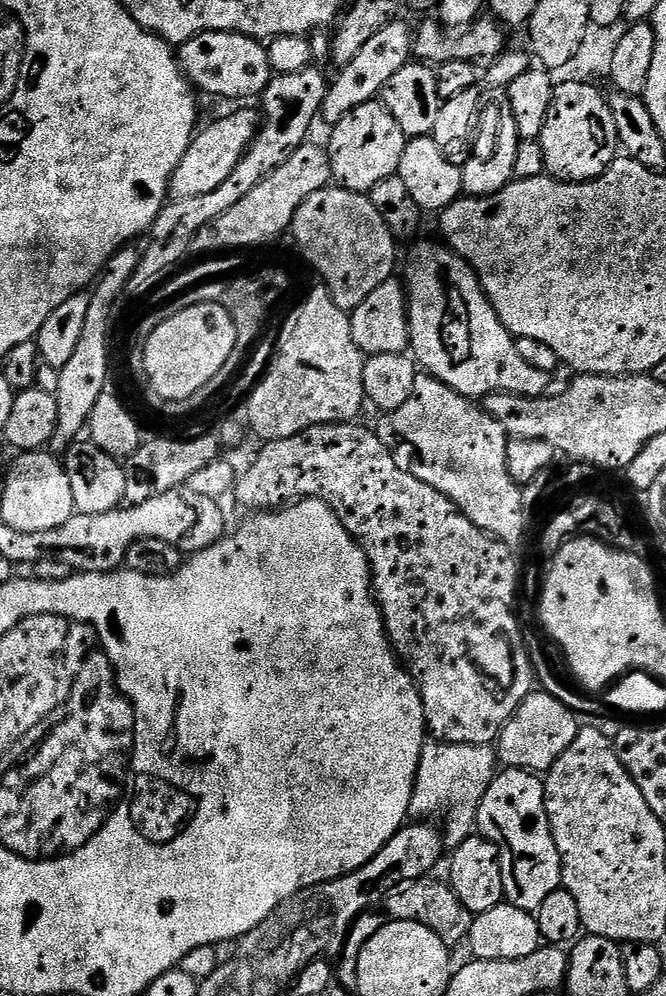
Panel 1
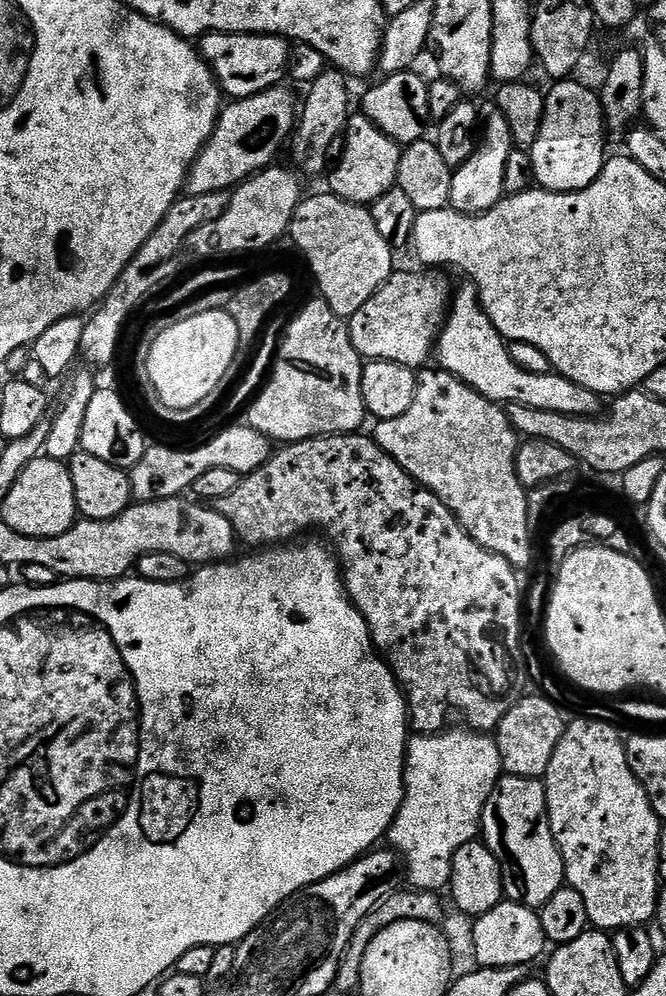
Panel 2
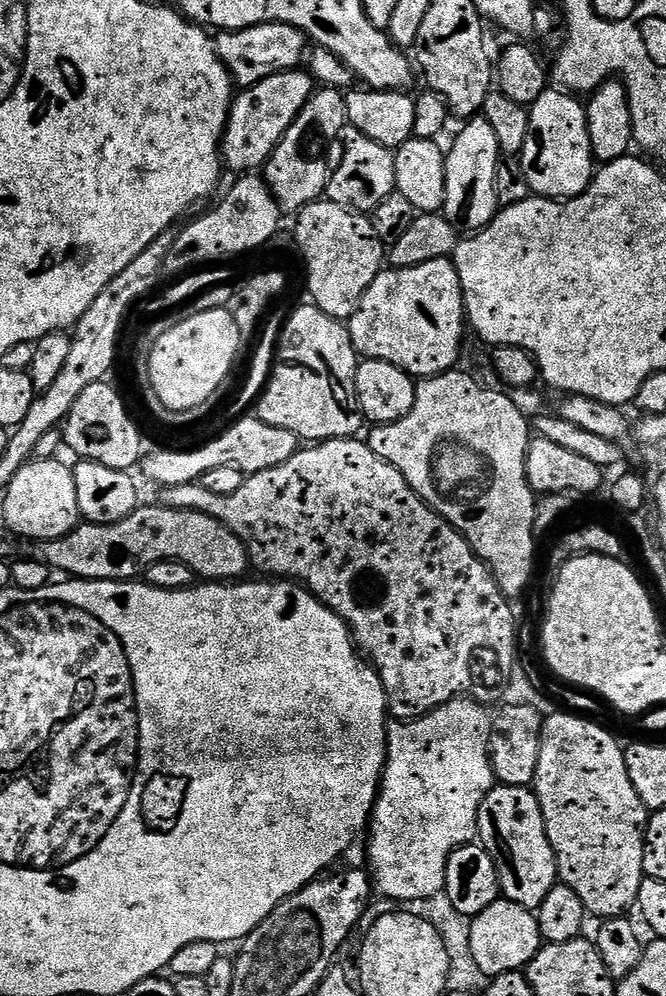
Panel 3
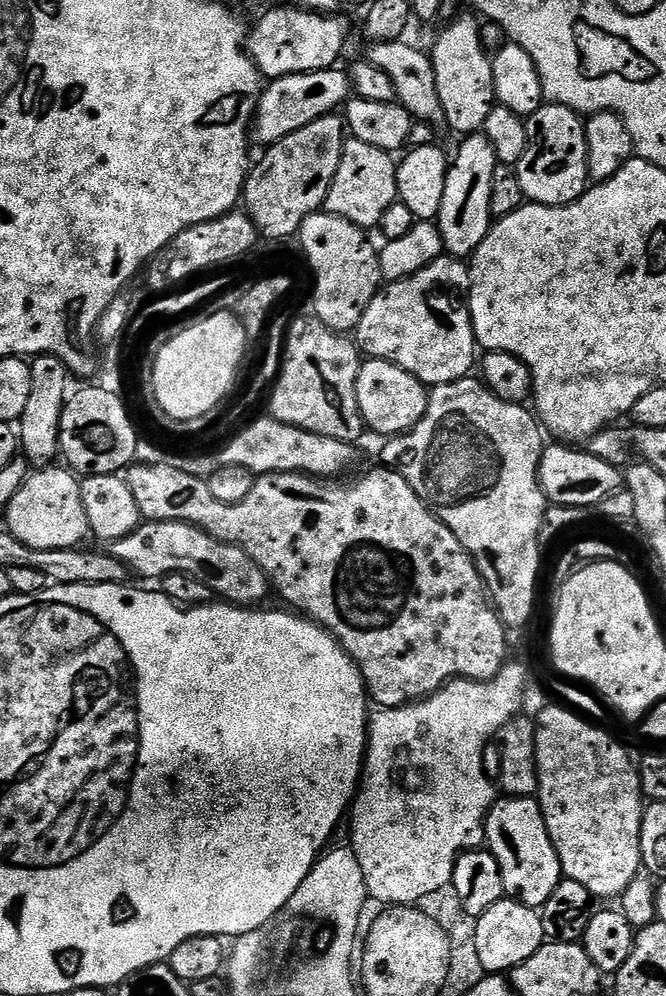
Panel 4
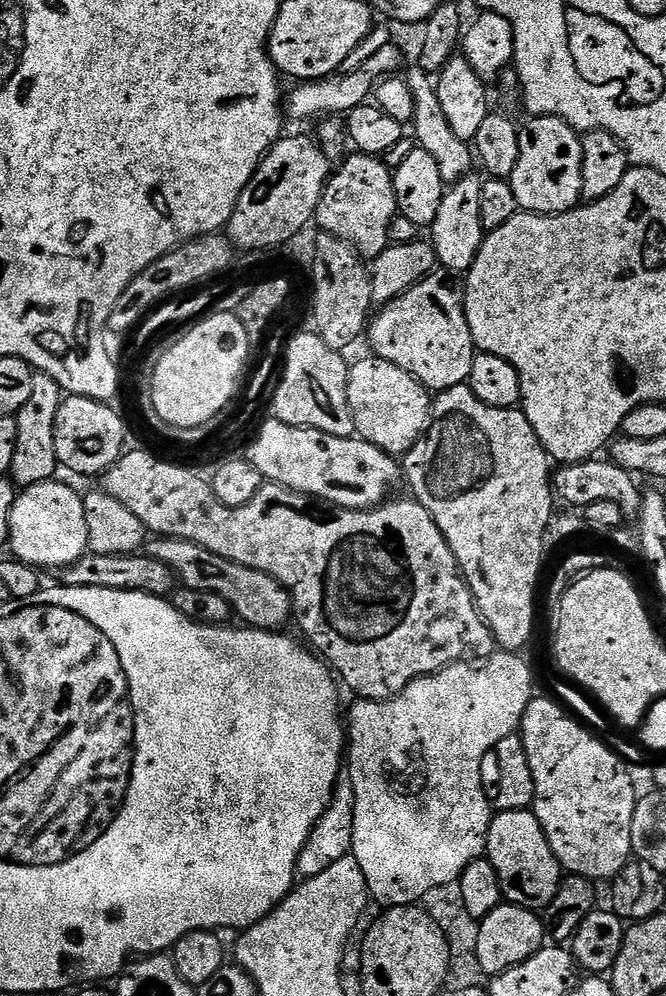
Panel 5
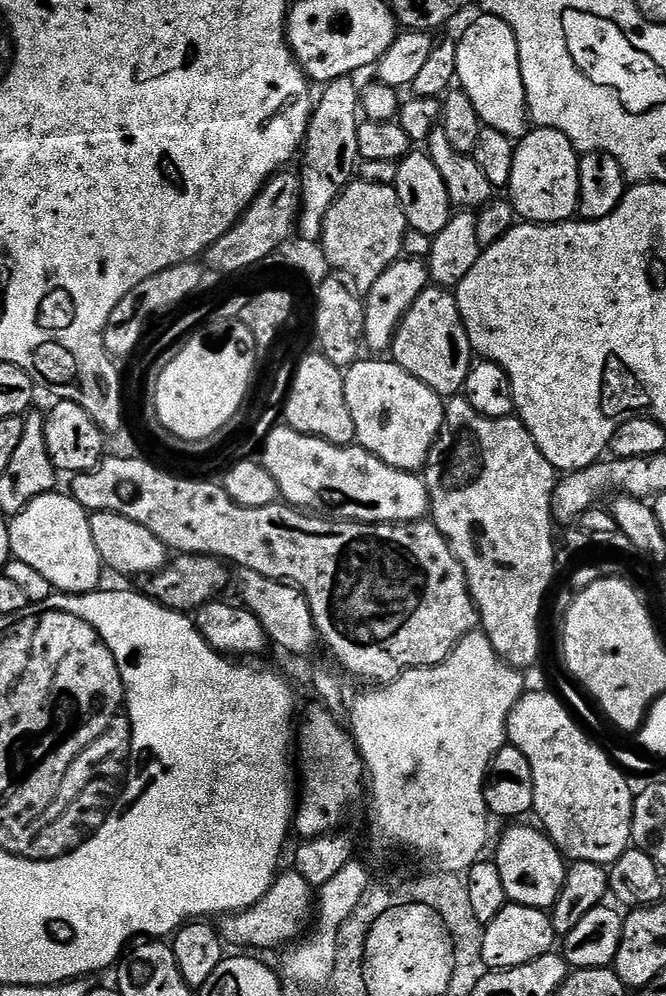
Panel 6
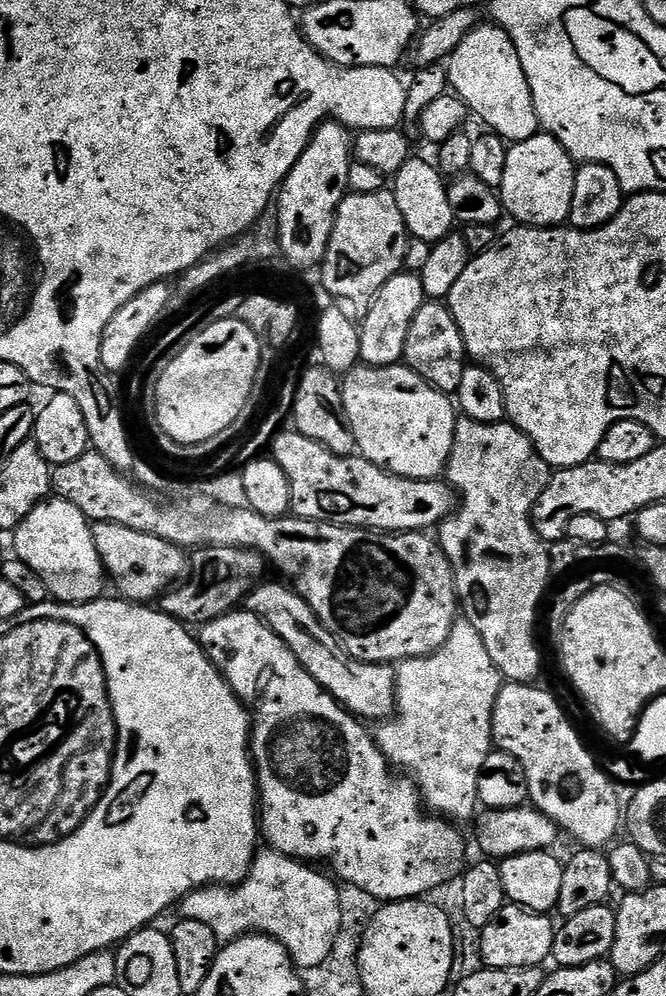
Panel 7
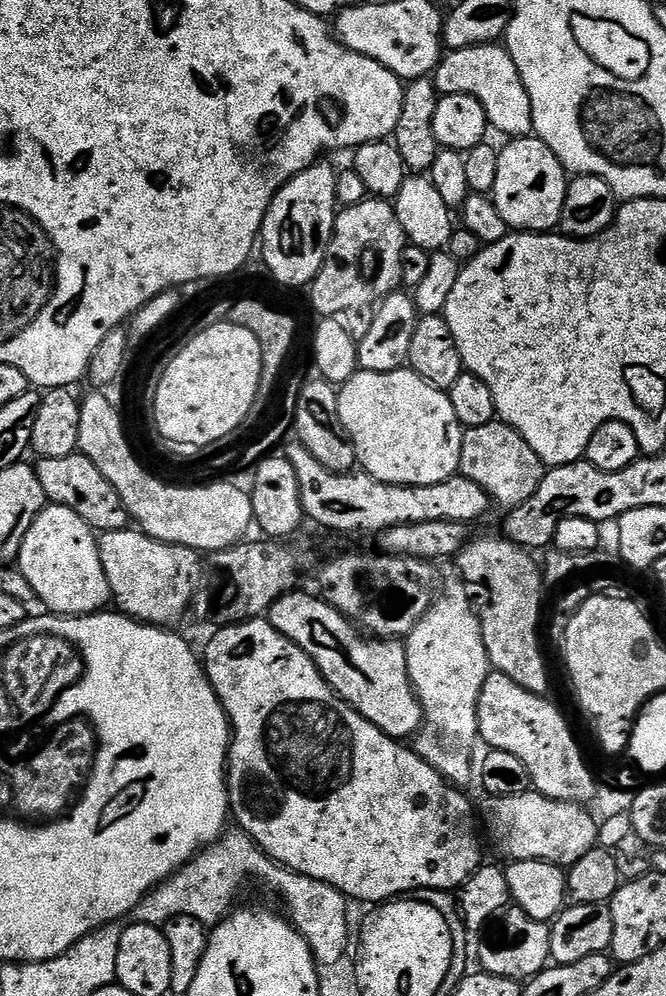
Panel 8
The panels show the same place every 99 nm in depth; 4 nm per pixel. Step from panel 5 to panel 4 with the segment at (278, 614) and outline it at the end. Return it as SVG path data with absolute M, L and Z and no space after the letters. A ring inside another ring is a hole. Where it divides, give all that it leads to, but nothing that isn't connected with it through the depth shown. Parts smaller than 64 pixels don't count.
M149 520L141 522L126 538L111 541L110 551L118 562L128 567L129 573L145 576L153 582L168 576L172 572L190 574L190 578L198 578L205 586L210 586L221 601L237 606L256 606L259 600L270 596L268 575L260 569L238 546L230 546L226 542L218 542L218 538L210 538L210 534L202 531L197 524L186 522L158 522Z

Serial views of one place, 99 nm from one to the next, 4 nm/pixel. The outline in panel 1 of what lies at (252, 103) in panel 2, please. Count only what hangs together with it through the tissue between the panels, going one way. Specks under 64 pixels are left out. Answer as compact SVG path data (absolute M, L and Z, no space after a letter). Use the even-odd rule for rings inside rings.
M240 106L237 112L232 112L229 116L224 116L221 120L216 120L213 124L208 124L199 129L192 137L190 146L178 162L178 166L172 175L172 181L168 183L169 197L181 200L182 198L199 198L202 194L210 194L230 178L234 166L244 157L248 147L256 139L257 132L260 131L262 116L259 111L252 108Z

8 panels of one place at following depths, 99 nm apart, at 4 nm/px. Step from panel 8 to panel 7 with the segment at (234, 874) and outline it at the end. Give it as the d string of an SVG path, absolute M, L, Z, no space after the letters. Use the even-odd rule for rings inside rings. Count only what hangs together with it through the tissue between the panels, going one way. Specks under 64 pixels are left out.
M264 848L257 853L248 876L241 884L200 888L180 901L178 912L185 920L202 922L210 926L210 930L214 930L222 946L233 944L243 936L253 934L270 936L287 949L297 969L314 968L322 965L330 956L336 936L340 932L342 920L339 898L341 889L331 877L328 879L318 871L320 870L303 861L294 860L281 852Z

